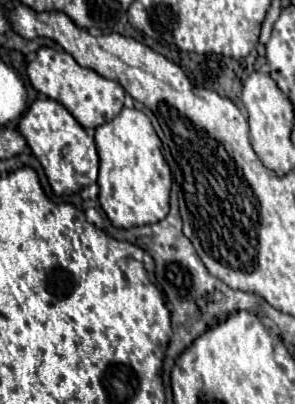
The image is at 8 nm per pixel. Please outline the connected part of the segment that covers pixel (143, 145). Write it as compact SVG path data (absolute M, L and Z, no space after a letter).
M123 107L114 120L96 128L94 140L100 156L100 206L110 222L116 228L132 228L162 220L168 214L172 174L150 118L136 108Z

